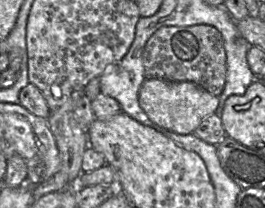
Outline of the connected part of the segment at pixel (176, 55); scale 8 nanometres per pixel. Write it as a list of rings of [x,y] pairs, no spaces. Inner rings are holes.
[[[206,24],[193,26],[164,26],[148,40],[143,52],[146,78],[166,81],[189,81],[220,96],[227,75],[226,51],[222,34]]]

